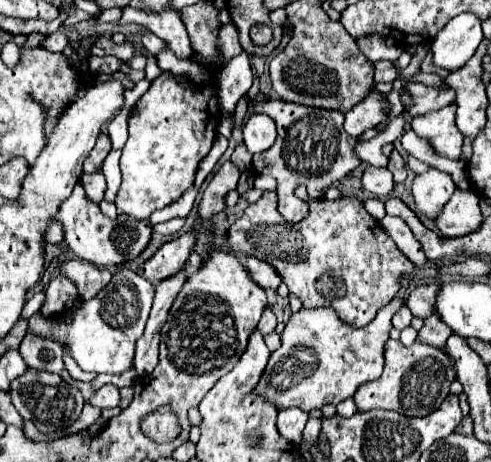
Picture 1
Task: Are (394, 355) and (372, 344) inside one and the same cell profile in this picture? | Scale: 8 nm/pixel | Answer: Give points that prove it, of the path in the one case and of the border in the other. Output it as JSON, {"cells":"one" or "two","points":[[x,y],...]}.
{"cells":"two","points":[[353,398],[355,391],[361,385],[380,377],[384,367],[383,349],[385,343],[390,339]]}

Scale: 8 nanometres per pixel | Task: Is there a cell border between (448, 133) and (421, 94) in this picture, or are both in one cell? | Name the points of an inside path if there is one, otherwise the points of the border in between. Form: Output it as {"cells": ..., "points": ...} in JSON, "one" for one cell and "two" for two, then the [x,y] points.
{"cells":"two","points":[[413,118],[418,117],[419,115],[425,115],[425,113],[434,110],[443,109],[443,107],[447,107],[447,105],[456,104]]}

